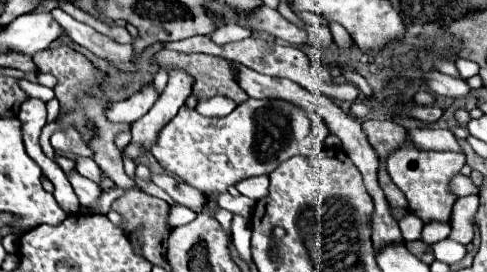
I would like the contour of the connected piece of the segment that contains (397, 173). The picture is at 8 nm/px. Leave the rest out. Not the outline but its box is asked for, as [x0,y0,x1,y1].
[385,139,465,223]

